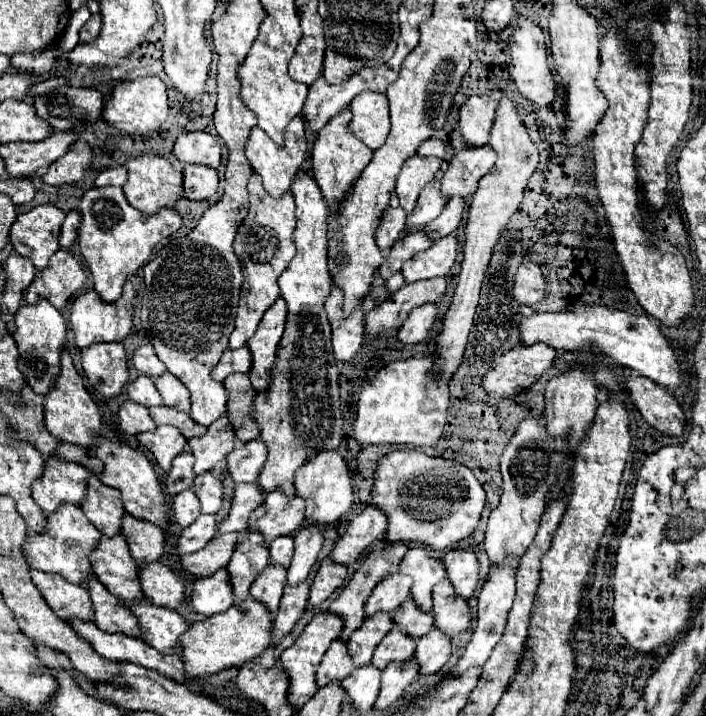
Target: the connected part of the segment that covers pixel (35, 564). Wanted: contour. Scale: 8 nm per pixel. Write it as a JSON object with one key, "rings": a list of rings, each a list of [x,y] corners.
{"rings":[[[61,504],[61,508],[53,512],[53,516],[47,514],[43,532],[27,534],[23,552],[31,568],[55,572],[73,584],[83,584],[83,580],[91,572],[91,564],[87,556],[97,546],[99,538],[101,538],[101,532],[97,532],[97,528],[85,518],[81,508],[77,508],[75,504]]]}

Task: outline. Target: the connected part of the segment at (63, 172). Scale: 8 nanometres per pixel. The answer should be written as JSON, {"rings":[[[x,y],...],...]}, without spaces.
{"rings":[[[75,140],[65,152],[65,156],[61,156],[49,166],[47,174],[41,180],[51,186],[79,182],[83,178],[85,168],[91,166],[91,160],[93,160],[91,146],[85,140]]]}

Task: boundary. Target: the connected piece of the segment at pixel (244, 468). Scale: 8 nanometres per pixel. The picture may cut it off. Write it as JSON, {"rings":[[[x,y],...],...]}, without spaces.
{"rings":[[[255,438],[245,444],[237,444],[233,452],[229,452],[227,468],[233,482],[255,482],[263,464],[267,460],[267,448],[261,438]]]}

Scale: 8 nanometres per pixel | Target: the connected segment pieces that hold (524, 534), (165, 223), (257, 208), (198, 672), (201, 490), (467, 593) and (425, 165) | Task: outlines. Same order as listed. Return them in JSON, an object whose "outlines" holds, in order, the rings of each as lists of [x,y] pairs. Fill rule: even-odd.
{"outlines":[[[[537,418],[523,420],[501,454],[501,474],[503,474],[503,492],[497,508],[491,510],[487,532],[485,532],[485,552],[491,566],[501,564],[509,556],[523,558],[531,546],[541,514],[545,512],[545,496],[549,486],[555,482],[557,468],[563,456],[557,452],[553,438],[547,434],[545,426]]],[[[117,186],[91,188],[81,198],[81,226],[79,248],[93,274],[97,294],[105,302],[115,302],[123,292],[123,282],[129,274],[137,272],[153,254],[153,248],[181,228],[181,216],[173,208],[161,208],[153,216],[145,216],[133,208],[123,190]]],[[[251,176],[249,178],[249,194],[251,194],[251,206],[249,214],[243,220],[237,236],[235,236],[235,252],[243,268],[243,286],[241,286],[241,300],[239,300],[239,310],[235,318],[235,330],[229,336],[229,348],[241,348],[245,342],[255,334],[257,324],[263,316],[263,312],[279,298],[279,284],[277,278],[279,274],[287,268],[289,260],[293,258],[295,244],[293,244],[293,232],[295,232],[295,200],[291,192],[285,192],[281,200],[273,200],[263,184],[261,176]]],[[[253,598],[245,604],[231,606],[227,612],[213,614],[203,622],[195,622],[189,626],[185,636],[181,636],[181,660],[185,666],[187,678],[207,678],[215,672],[241,666],[247,660],[253,660],[263,654],[269,646],[269,630],[271,630],[271,616],[265,606]]],[[[209,472],[195,476],[193,492],[201,502],[201,514],[215,514],[221,508],[221,498],[223,498],[221,482]]],[[[447,550],[441,556],[447,572],[447,580],[453,584],[457,594],[465,600],[469,600],[477,586],[477,574],[479,564],[471,550]]],[[[413,156],[403,164],[397,176],[397,188],[395,188],[401,208],[405,208],[407,212],[413,212],[419,192],[437,176],[439,168],[441,168],[441,158],[433,158],[433,156],[429,158]]]]}

